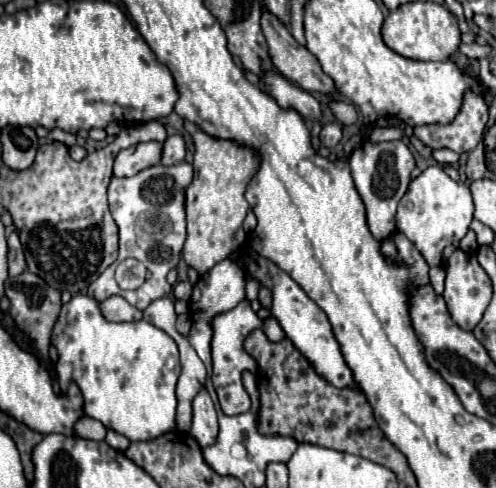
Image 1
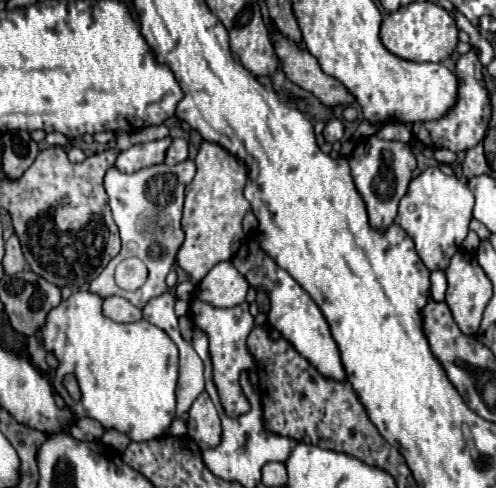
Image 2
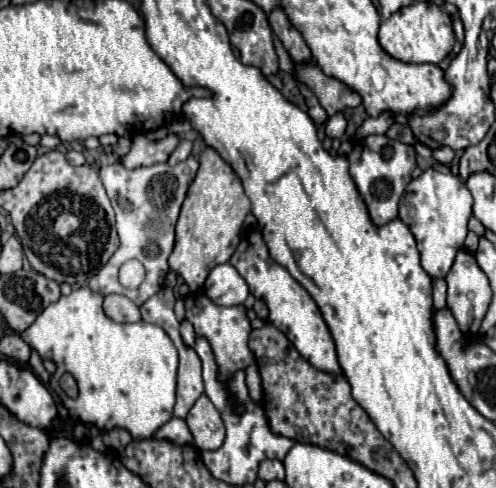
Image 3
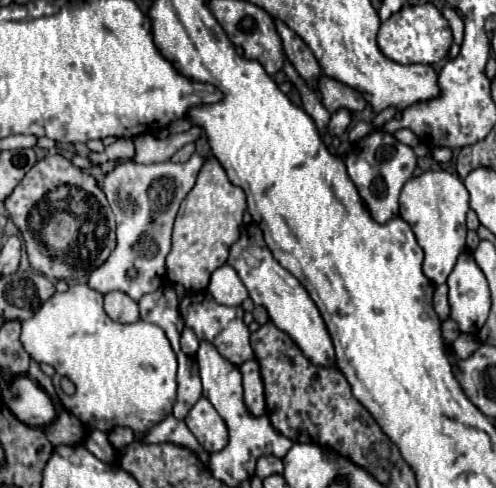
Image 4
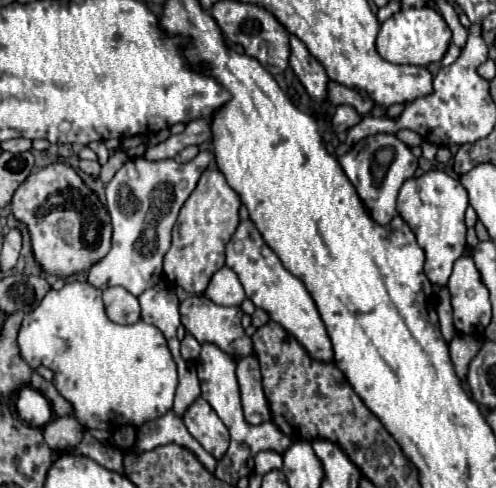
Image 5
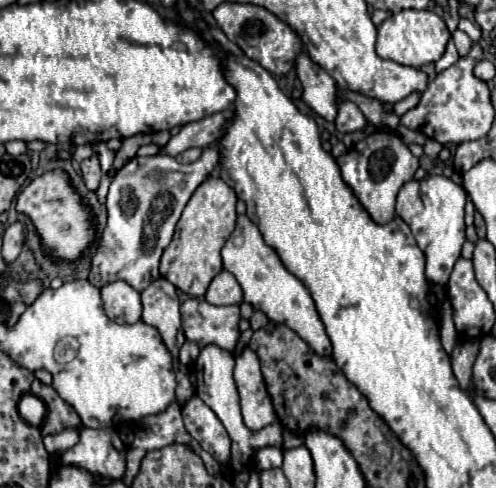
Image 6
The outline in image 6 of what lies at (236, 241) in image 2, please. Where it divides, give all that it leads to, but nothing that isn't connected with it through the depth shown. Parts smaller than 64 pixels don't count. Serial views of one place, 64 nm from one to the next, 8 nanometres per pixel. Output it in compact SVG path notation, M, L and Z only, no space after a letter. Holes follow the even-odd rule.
M208 176L186 204L174 238L162 254L160 274L188 296L204 296L212 278L222 270L220 250L236 226L236 194L220 176Z

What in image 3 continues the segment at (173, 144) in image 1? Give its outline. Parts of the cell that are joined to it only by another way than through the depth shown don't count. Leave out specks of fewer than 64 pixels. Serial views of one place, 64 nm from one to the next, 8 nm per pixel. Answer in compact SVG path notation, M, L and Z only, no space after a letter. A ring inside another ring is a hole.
M182 140L182 142L176 146L176 150L170 154L168 164L178 164L178 162L184 162L184 160L190 156L190 152L192 152L192 142Z

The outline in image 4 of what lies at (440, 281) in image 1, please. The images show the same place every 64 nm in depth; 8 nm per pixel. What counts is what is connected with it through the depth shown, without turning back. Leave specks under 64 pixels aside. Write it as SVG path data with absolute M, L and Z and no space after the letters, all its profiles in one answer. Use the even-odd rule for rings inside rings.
M440 284L434 290L434 310L436 310L436 314L442 320L448 318L448 314L450 314L450 306L448 306L448 286L446 284Z

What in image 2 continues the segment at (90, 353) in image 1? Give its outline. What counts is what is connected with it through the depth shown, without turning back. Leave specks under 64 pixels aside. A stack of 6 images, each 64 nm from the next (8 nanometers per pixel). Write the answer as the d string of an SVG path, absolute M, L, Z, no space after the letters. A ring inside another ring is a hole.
M76 292L66 302L62 300L62 304L48 314L46 324L38 332L38 338L42 340L46 350L52 350L58 358L58 368L52 384L64 398L64 402L72 408L76 418L94 418L106 430L114 428L118 432L124 432L134 442L146 442L158 438L168 430L168 424L172 424L176 410L174 390L178 378L178 348L164 330L156 328L154 324L148 324L146 320L116 324L102 314L100 296L92 292ZM66 374L76 376L82 392L80 402L66 398L66 390L62 384L62 378Z

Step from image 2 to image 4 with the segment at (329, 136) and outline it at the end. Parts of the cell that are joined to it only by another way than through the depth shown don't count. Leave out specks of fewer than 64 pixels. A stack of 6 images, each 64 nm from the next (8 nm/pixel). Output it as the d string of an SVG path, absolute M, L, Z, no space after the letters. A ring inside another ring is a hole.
M342 108L342 110L336 110L336 112L332 114L332 118L330 118L328 132L330 132L332 136L342 136L342 134L346 132L348 124L350 124L350 112L344 110L344 108Z

